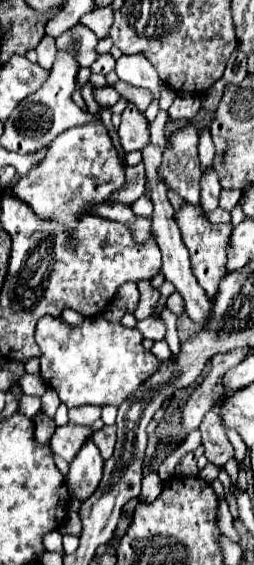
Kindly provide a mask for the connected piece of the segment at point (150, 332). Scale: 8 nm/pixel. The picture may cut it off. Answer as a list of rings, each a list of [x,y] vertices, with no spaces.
[[[144,318],[144,320],[138,320],[136,322],[136,328],[142,330],[144,338],[152,338],[152,340],[162,340],[164,338],[164,332],[166,332],[166,326],[162,320],[158,318]]]

